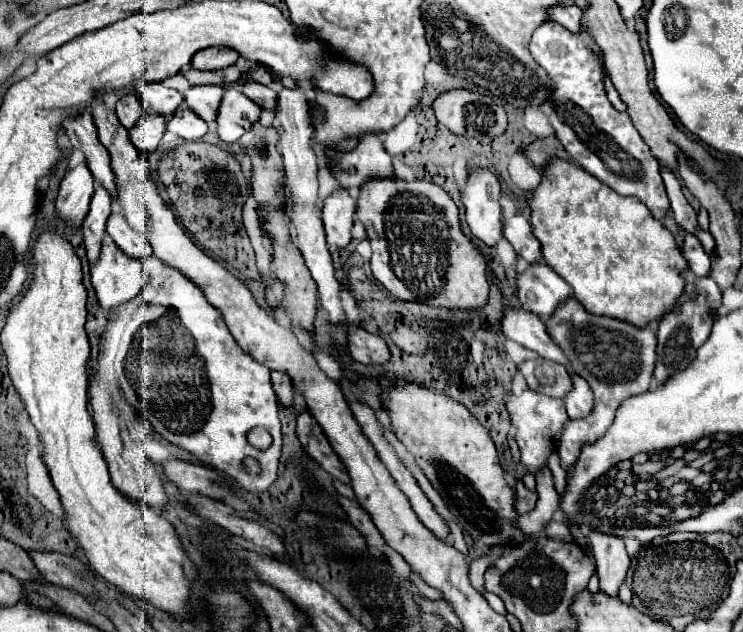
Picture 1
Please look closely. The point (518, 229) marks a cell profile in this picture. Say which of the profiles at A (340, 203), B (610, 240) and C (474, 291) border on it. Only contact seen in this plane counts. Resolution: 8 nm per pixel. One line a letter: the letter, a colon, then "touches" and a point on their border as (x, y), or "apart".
A: apart
B: touches (536, 237)
C: apart

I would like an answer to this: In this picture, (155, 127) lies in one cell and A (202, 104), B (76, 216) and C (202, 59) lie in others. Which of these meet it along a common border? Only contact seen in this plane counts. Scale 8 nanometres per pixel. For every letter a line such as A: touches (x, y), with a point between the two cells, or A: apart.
A: apart
B: apart
C: apart

